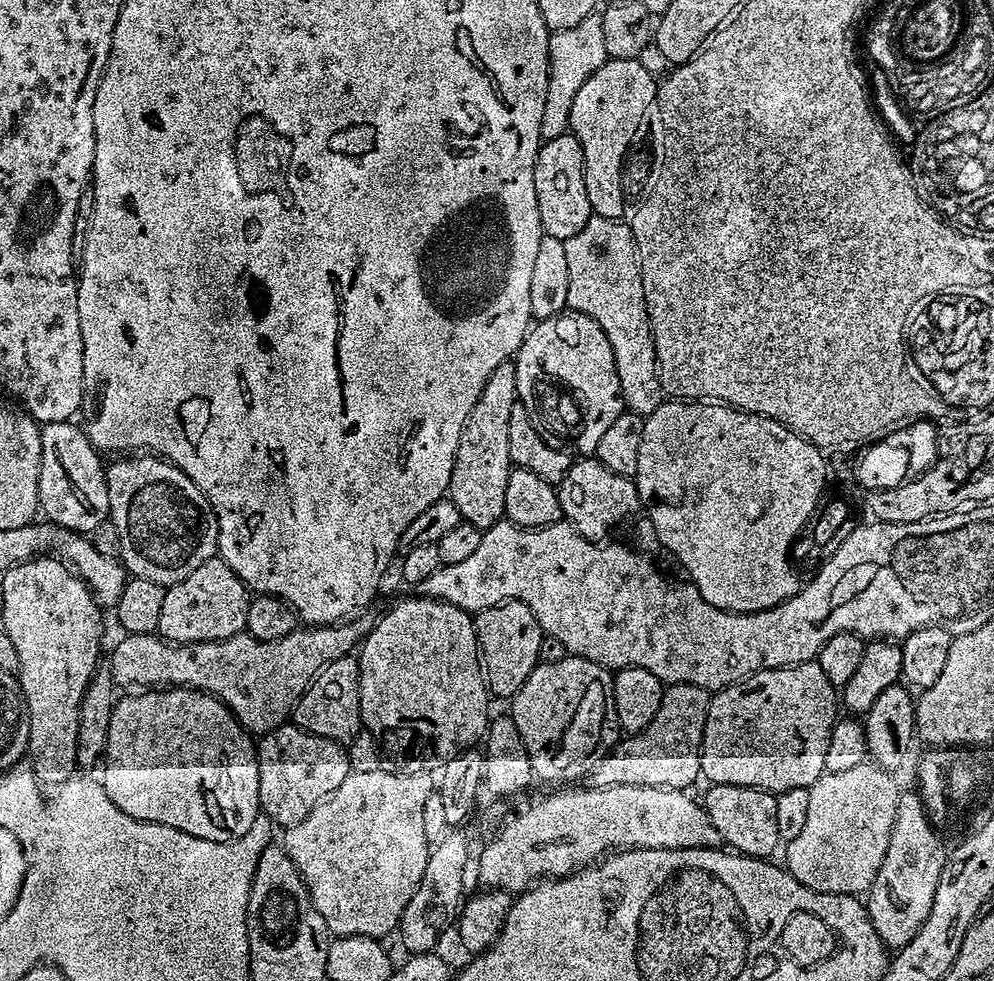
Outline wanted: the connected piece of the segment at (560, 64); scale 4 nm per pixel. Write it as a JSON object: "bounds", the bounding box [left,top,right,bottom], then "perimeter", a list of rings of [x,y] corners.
{"bounds":[540,16,608,141],"perimeter":[[[587,16],[578,26],[570,26],[566,30],[552,32],[548,38],[548,89],[544,98],[544,113],[540,122],[541,141],[558,138],[569,131],[568,114],[578,92],[578,86],[586,82],[586,78],[601,68],[608,59],[606,45],[602,39],[602,22],[600,16]]]}

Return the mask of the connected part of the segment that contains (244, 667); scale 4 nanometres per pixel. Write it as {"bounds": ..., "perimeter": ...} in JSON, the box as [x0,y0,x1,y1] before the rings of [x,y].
{"bounds":[106,622,362,734],"perimeter":[[[341,622],[323,626],[300,626],[290,634],[273,640],[259,640],[247,634],[231,636],[214,642],[173,644],[159,634],[133,632],[121,635],[121,640],[112,648],[106,671],[112,677],[113,685],[128,690],[131,684],[140,684],[144,690],[160,690],[165,686],[173,688],[195,688],[197,692],[209,692],[232,711],[237,722],[252,734],[263,734],[278,728],[291,717],[292,708],[298,698],[308,689],[308,683],[334,658],[349,655],[361,643],[362,628],[356,622]]]}

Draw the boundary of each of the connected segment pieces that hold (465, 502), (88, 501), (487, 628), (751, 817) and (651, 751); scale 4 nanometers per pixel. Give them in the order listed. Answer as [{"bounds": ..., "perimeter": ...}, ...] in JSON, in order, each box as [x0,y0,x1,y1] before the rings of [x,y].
[{"bounds":[446,362,517,530],"perimeter":[[[509,362],[498,366],[498,370],[490,374],[478,402],[474,402],[474,410],[470,410],[470,418],[466,418],[460,435],[458,454],[454,458],[446,496],[454,502],[454,506],[458,506],[463,523],[472,524],[481,530],[505,519],[506,482],[513,467],[506,430],[510,426],[510,414],[517,404],[516,365]]]},{"bounds":[36,420,109,534],"perimeter":[[[63,420],[45,424],[40,429],[40,469],[36,478],[38,508],[53,524],[61,524],[71,532],[90,534],[109,519],[108,483],[101,455],[92,447],[87,435]]]},{"bounds":[475,600,544,698],"perimeter":[[[506,600],[493,608],[484,608],[475,613],[476,646],[480,649],[480,663],[484,683],[493,697],[511,698],[523,686],[526,678],[541,663],[540,647],[544,633],[538,626],[538,618],[520,600]]]},{"bounds":[702,784,782,858],"perimeter":[[[713,784],[705,787],[702,803],[710,822],[714,822],[715,829],[724,839],[724,844],[731,851],[742,856],[754,856],[757,858],[771,857],[771,852],[776,847],[781,847],[782,841],[778,832],[777,825],[777,797],[766,790],[758,790],[754,786],[730,786],[729,784]]]},{"bounds":[595,684,710,789],"perimeter":[[[669,684],[660,695],[658,714],[642,731],[629,735],[609,756],[600,760],[596,768],[595,783],[600,786],[654,786],[655,788],[691,789],[691,784],[701,779],[700,739],[704,733],[704,719],[708,713],[710,696],[707,691],[693,684]]]}]

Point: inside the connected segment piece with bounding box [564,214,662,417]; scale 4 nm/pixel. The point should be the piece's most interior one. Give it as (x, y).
(604, 282)

